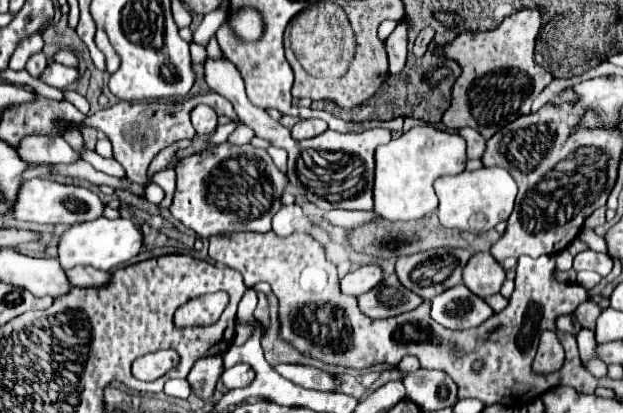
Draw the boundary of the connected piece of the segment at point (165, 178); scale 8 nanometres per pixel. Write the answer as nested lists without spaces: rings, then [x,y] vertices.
[[[166,168],[166,170],[160,170],[152,176],[152,182],[156,182],[164,192],[166,192],[166,198],[162,200],[160,208],[168,208],[170,206],[170,200],[172,200],[172,192],[174,192],[174,184],[176,184],[176,174],[172,168]]]

